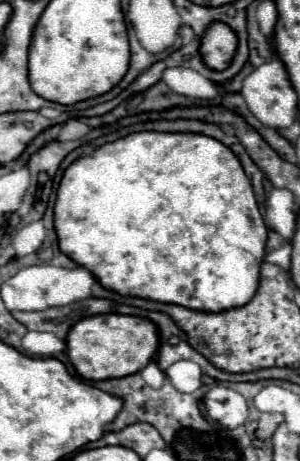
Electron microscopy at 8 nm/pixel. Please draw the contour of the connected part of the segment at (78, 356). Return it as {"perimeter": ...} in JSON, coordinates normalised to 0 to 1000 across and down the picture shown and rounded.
{"perimeter":[[[310,683],[270,692],[243,705],[223,731],[223,766],[250,805],[297,826],[423,818],[463,809],[490,787],[503,787],[530,757],[530,718],[523,705],[483,688],[437,683]]]}

